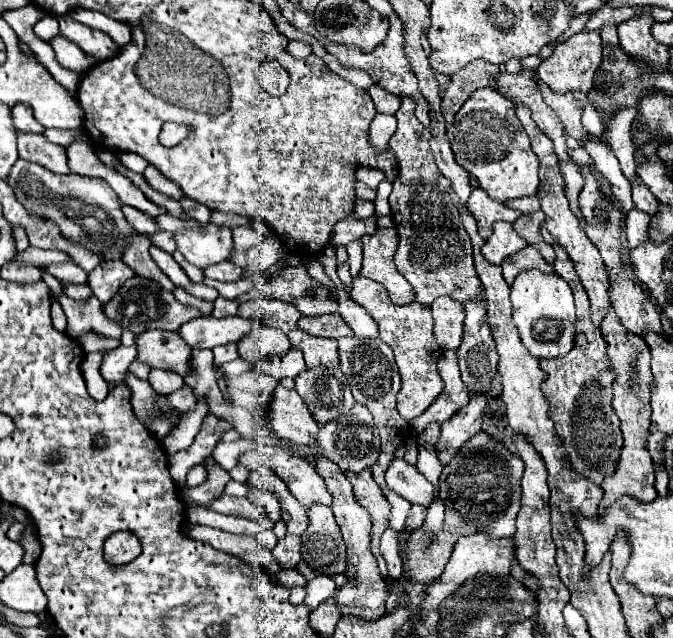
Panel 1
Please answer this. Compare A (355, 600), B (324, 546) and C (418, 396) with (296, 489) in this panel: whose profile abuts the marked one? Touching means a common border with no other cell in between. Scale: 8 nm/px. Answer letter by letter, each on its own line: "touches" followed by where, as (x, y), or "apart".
A: touches (323, 480)
B: touches (320, 502)
C: apart

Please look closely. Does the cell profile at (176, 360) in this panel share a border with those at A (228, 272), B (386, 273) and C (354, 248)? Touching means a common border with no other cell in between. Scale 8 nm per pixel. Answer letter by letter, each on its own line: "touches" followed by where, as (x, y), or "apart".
A: apart
B: apart
C: apart

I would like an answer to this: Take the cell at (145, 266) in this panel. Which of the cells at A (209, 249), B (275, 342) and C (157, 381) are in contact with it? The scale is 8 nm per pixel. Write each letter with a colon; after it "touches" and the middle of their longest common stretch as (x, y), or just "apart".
A: apart
B: apart
C: apart

